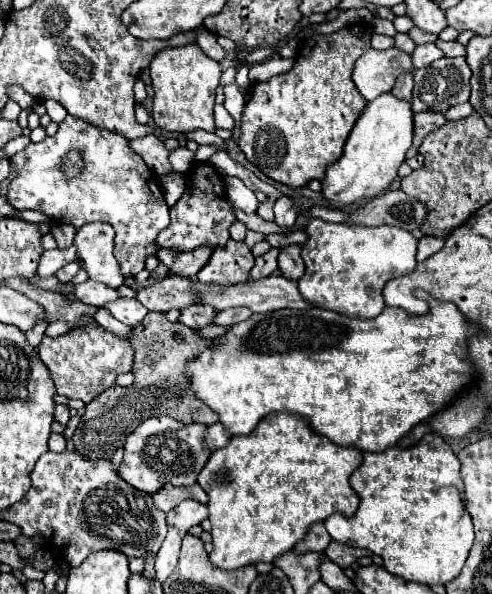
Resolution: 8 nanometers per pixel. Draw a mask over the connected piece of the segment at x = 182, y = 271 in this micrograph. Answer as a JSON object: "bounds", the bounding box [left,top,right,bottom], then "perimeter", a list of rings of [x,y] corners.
{"bounds":[157,245,213,277],"perimeter":[[[207,245],[201,249],[193,249],[189,253],[173,253],[171,249],[161,249],[157,253],[157,259],[169,269],[169,275],[179,275],[179,277],[195,277],[201,267],[207,265],[213,249]]]}

